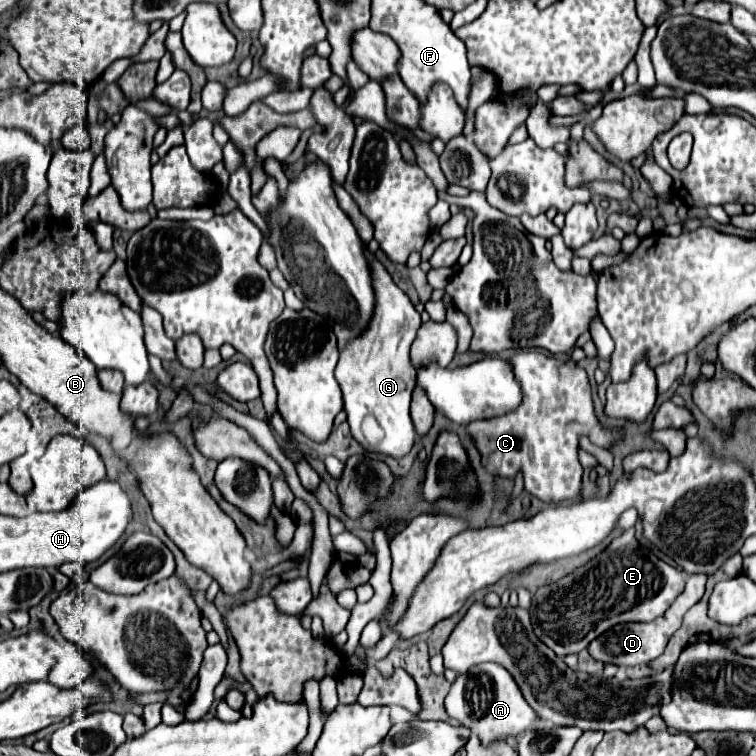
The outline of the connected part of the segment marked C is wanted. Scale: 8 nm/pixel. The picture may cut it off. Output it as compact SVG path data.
M534 347L517 349L507 361L521 385L521 405L505 415L469 423L465 429L467 437L475 441L487 471L503 477L515 477L521 471L525 489L545 503L573 499L581 491L583 475L583 467L577 459L579 435L589 435L595 445L605 449L611 447L617 435L601 429L593 413L587 373L573 361L563 363L546 350Z

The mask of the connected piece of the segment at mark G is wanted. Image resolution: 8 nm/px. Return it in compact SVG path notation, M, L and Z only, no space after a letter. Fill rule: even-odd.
M369 251L367 257L375 261L375 277L379 277L379 309L375 309L375 321L371 321L371 329L367 329L363 337L349 341L349 347L341 351L335 377L343 391L347 421L351 425L353 437L367 451L401 459L419 439L409 411L411 393L415 389L415 369L409 361L409 349L423 321L411 299L391 281L385 267ZM367 415L375 415L377 423L385 431L385 437L377 443L369 443L363 435L361 425Z

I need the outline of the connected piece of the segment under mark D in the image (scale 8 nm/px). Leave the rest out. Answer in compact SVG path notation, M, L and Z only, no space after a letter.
M691 575L687 579L687 589L683 591L683 595L679 595L679 599L671 605L671 609L663 617L659 617L651 623L621 623L621 625L611 627L599 639L591 641L591 645L589 645L591 657L601 663L613 663L617 667L635 667L635 665L643 665L643 663L657 659L665 651L673 633L681 627L685 613L703 597L705 581L707 581L707 575Z

